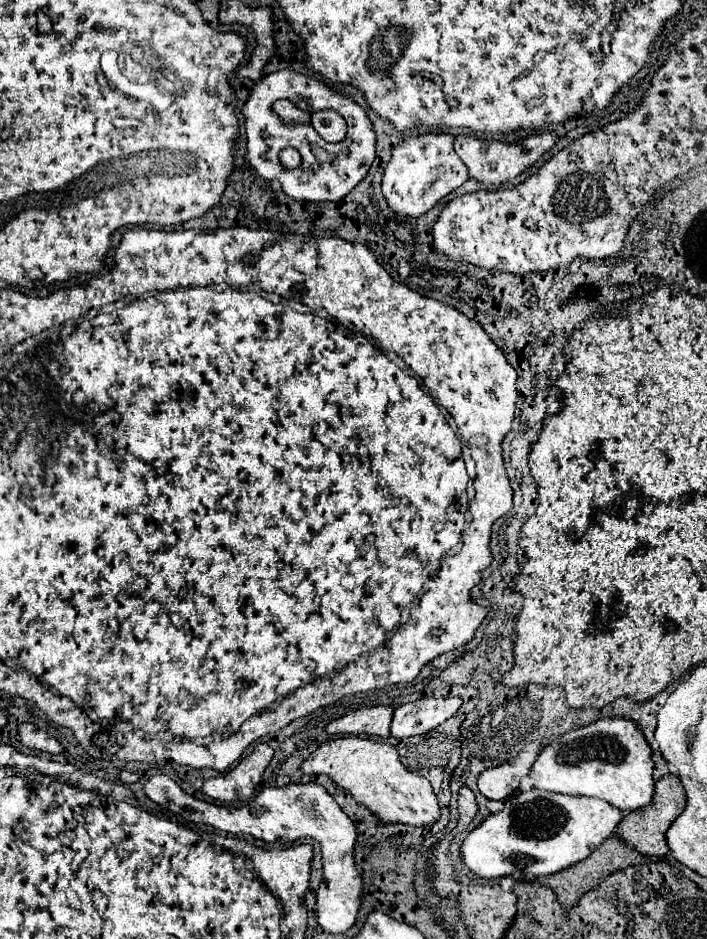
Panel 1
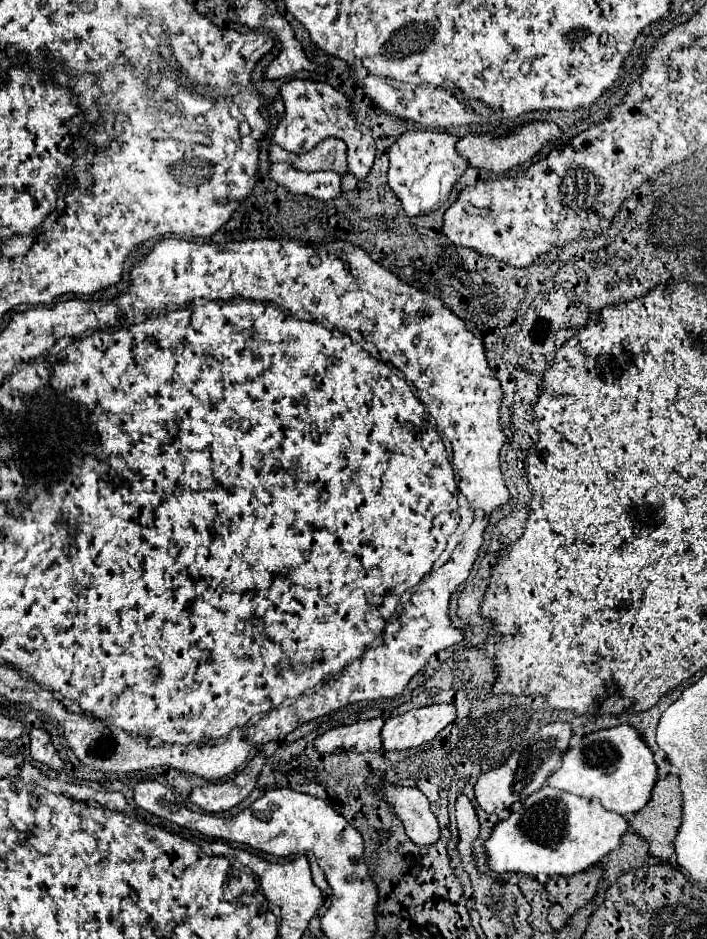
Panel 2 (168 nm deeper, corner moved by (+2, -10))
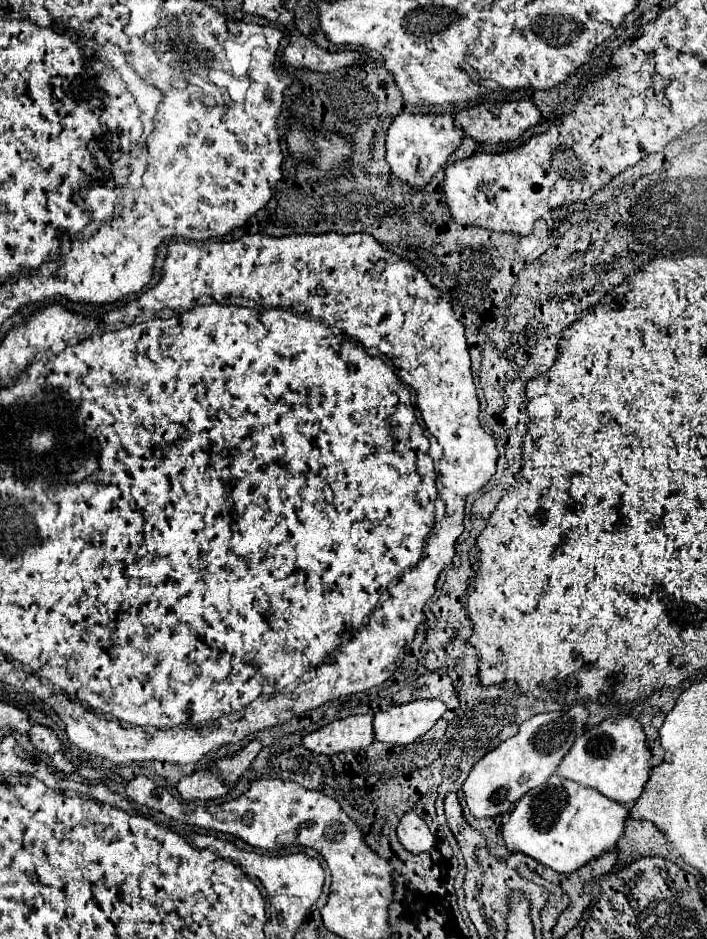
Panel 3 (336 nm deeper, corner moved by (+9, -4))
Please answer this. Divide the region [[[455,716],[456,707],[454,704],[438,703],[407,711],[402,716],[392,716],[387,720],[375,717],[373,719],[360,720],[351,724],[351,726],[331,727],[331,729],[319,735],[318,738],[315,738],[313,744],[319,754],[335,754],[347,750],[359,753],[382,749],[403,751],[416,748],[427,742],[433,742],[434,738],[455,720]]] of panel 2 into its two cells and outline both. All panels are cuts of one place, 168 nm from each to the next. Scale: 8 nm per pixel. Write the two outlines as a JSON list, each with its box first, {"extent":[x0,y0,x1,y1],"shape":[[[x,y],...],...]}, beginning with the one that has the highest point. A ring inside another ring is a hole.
[{"extent":[381,704,455,750],"shape":[[[454,704],[424,706],[384,720],[381,730],[382,749],[407,750],[433,742],[455,720]]]},{"extent":[314,717,384,754],"shape":[[[380,717],[373,719],[360,720],[351,724],[351,726],[343,725],[338,727],[331,727],[323,734],[315,738],[314,748],[319,754],[335,754],[343,751],[351,750],[359,753],[367,751],[382,750],[381,730],[383,729],[384,720]]]}]

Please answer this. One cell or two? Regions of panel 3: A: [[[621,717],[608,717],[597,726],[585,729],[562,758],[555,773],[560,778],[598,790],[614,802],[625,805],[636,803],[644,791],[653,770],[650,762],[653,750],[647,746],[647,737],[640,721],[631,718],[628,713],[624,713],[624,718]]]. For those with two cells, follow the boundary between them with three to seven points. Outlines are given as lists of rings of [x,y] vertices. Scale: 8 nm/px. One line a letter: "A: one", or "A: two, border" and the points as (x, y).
A: one

